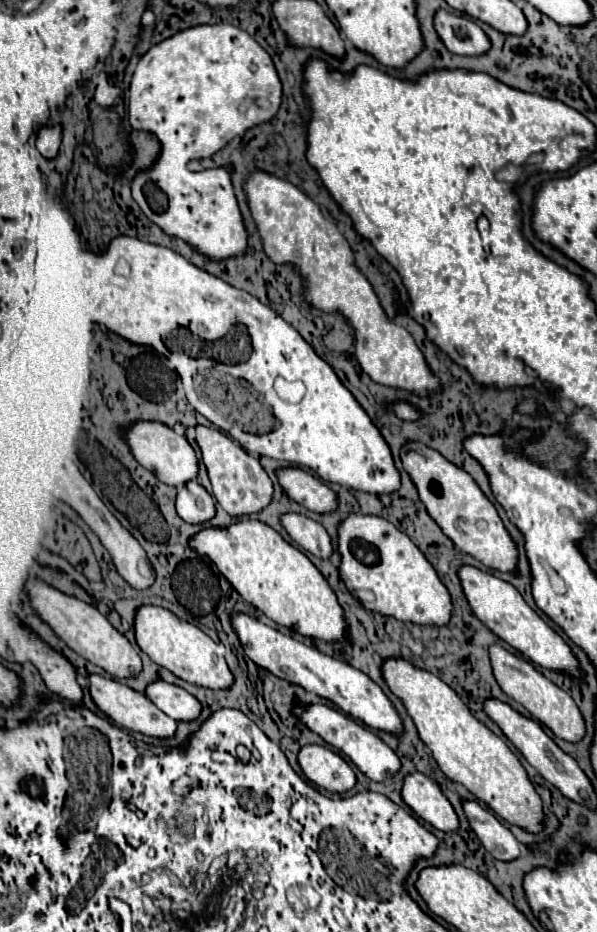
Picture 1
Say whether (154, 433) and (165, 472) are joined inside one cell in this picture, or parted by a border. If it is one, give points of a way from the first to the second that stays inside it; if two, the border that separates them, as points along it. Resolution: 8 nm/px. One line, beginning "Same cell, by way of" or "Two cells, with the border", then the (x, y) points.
Same cell, by way of (160, 453)

